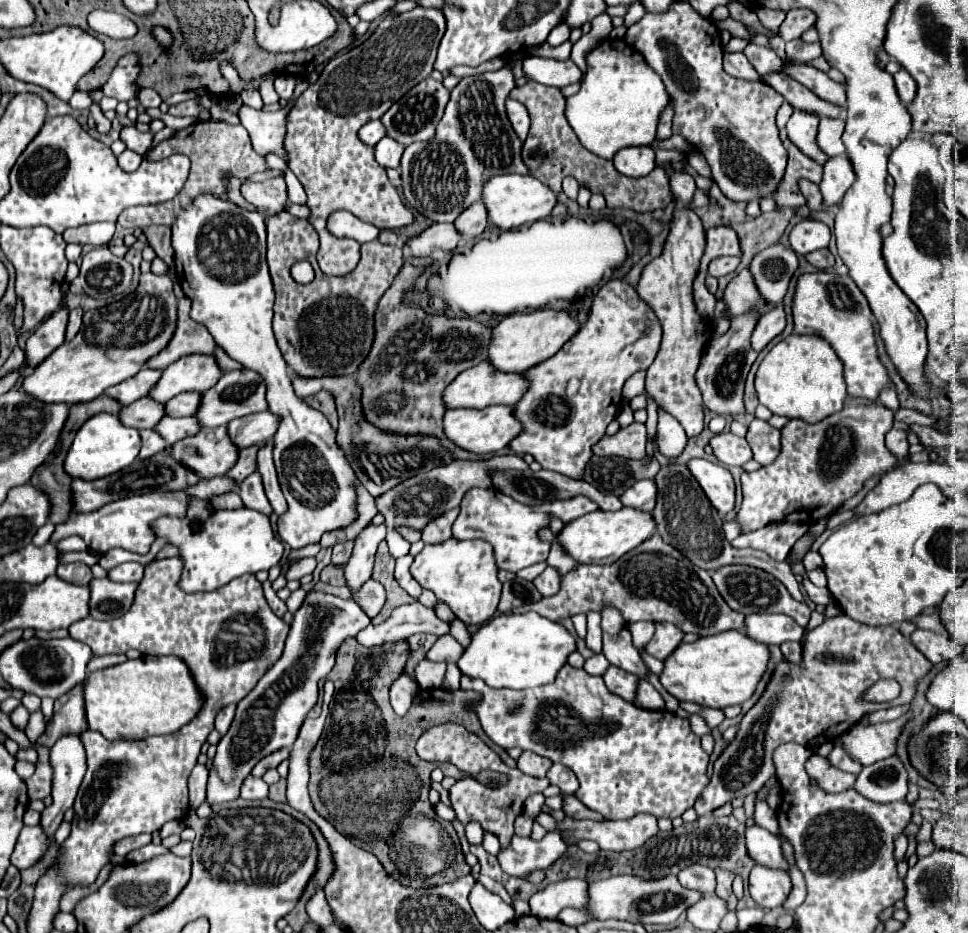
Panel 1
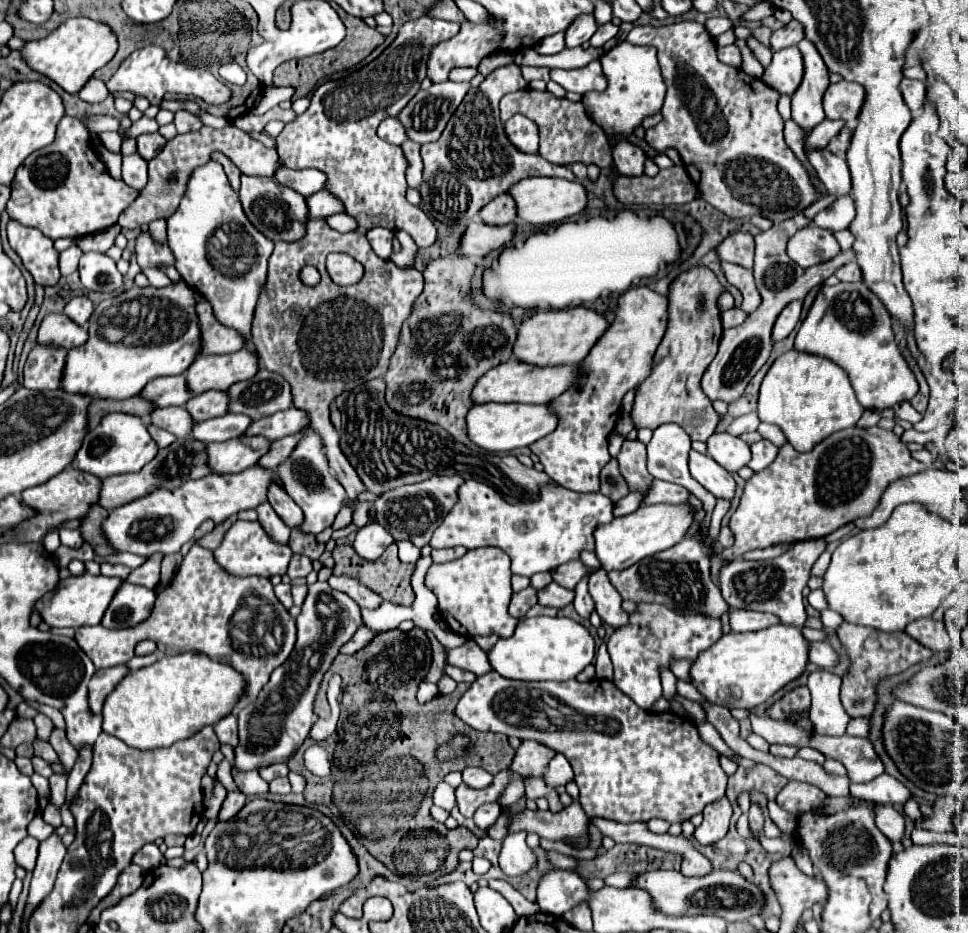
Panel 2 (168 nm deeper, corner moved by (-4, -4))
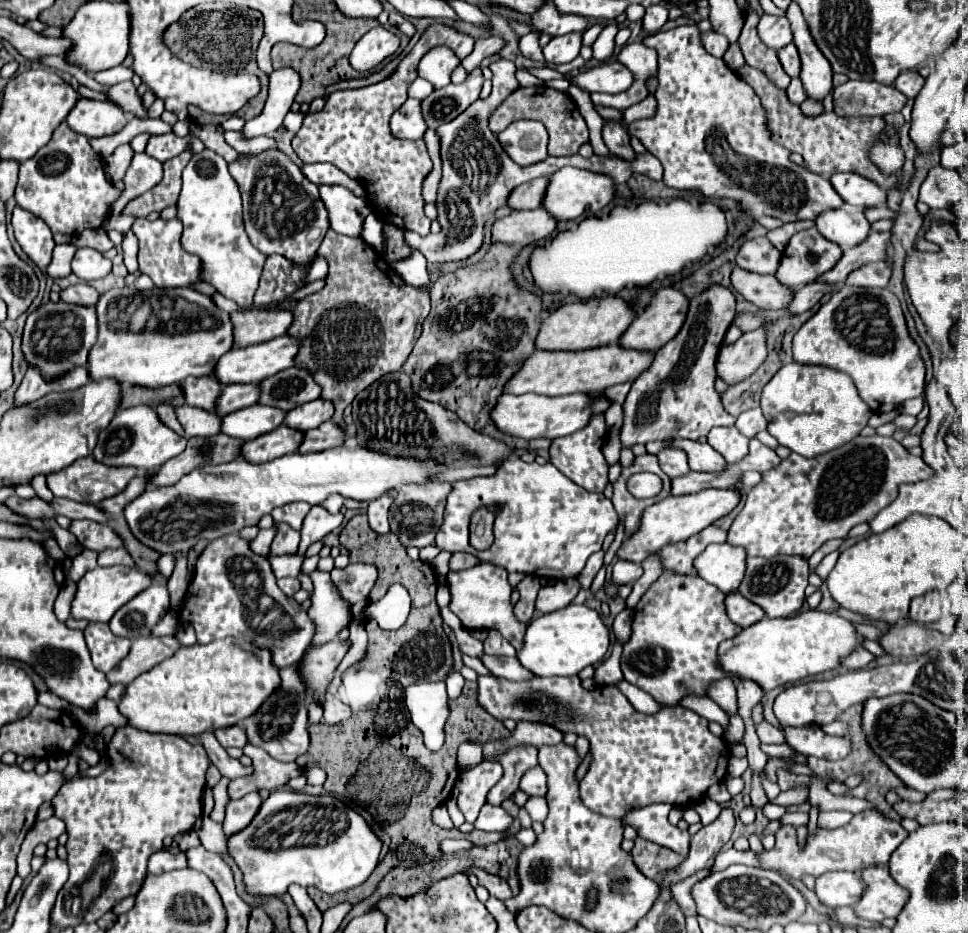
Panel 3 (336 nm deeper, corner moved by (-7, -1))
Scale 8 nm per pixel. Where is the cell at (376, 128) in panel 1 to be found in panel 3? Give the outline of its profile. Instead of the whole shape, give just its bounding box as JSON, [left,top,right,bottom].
[390,98,426,140]

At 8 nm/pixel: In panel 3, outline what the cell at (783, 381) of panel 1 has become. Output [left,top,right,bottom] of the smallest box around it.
[760,362,872,458]

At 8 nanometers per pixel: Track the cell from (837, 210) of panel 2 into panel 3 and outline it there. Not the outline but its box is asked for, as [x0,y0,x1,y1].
[816,208,870,248]

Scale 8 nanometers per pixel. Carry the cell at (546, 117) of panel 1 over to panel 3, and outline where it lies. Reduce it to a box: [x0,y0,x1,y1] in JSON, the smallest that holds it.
[490,84,588,156]

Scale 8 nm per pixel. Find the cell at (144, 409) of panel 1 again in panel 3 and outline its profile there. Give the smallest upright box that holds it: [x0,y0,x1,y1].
[176,404,220,436]

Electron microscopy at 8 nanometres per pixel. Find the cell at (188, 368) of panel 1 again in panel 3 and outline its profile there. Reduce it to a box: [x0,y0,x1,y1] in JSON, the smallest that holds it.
[212,336,298,384]

